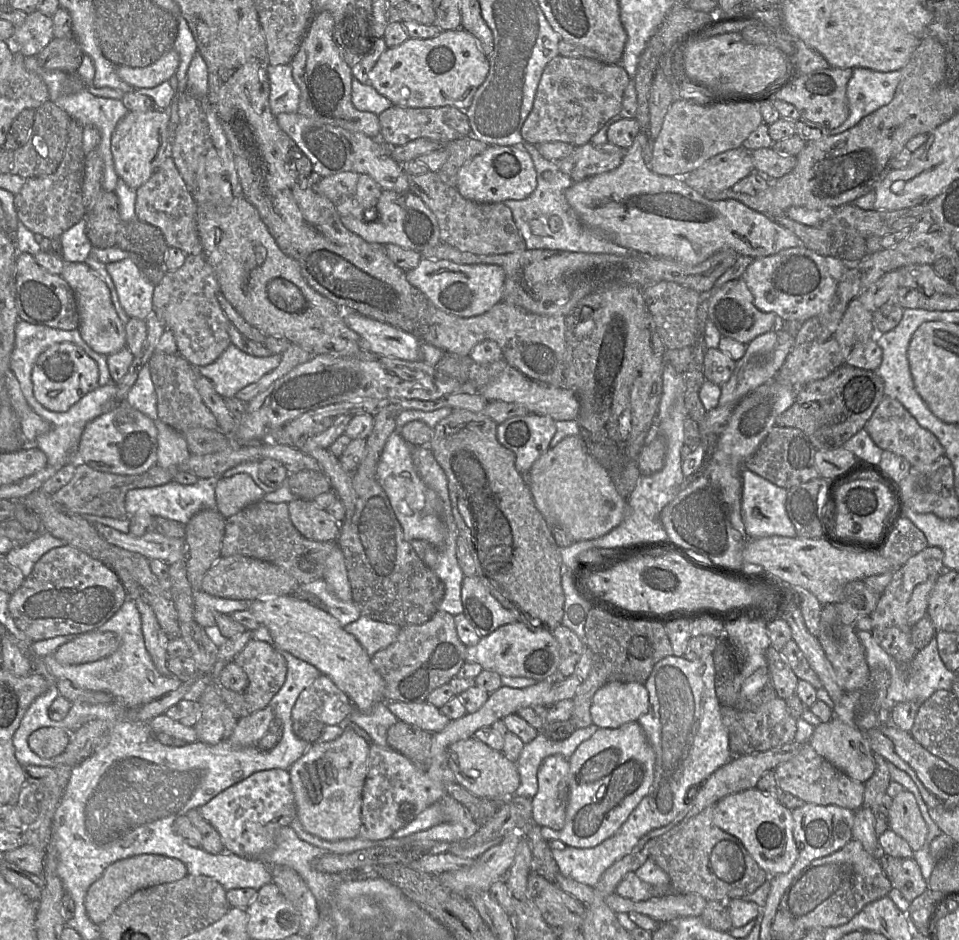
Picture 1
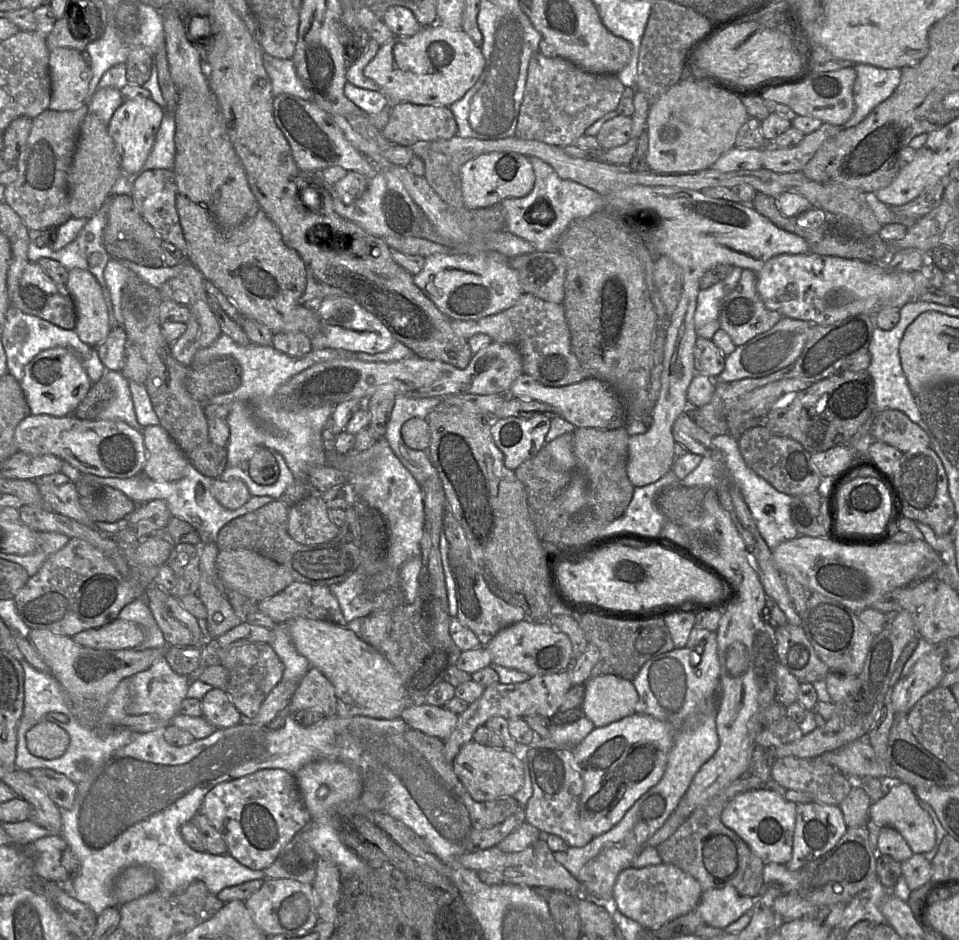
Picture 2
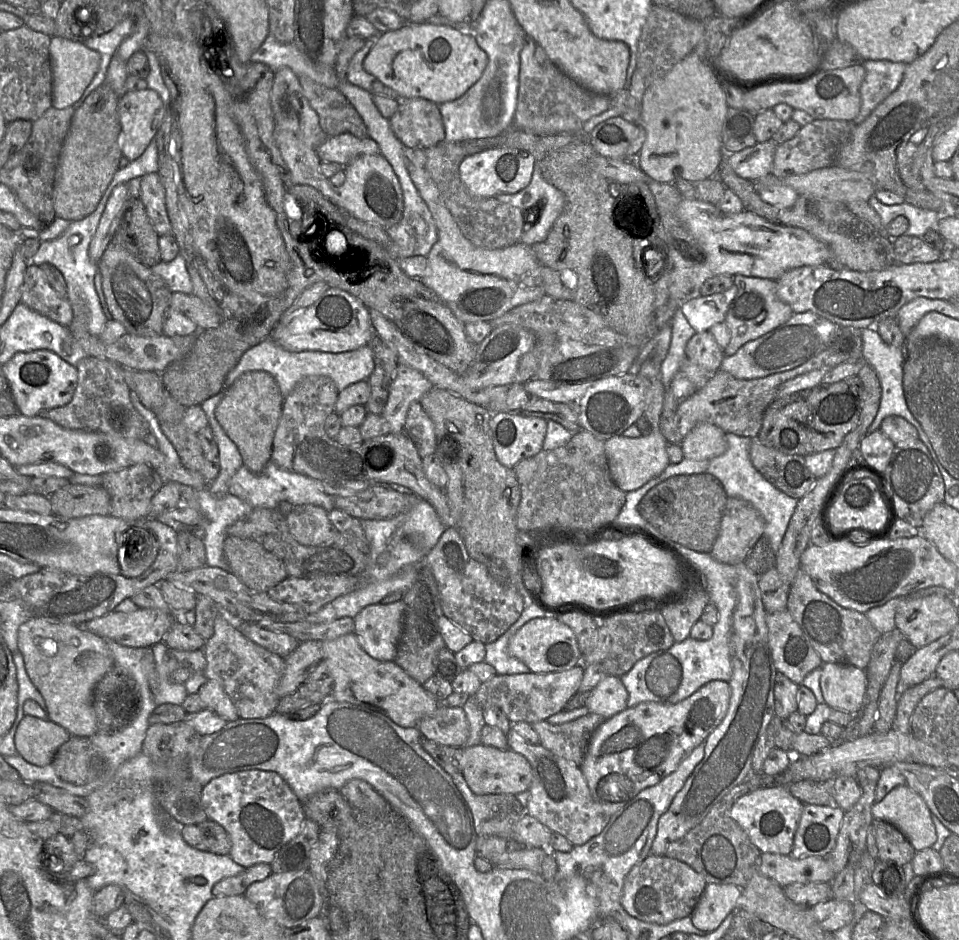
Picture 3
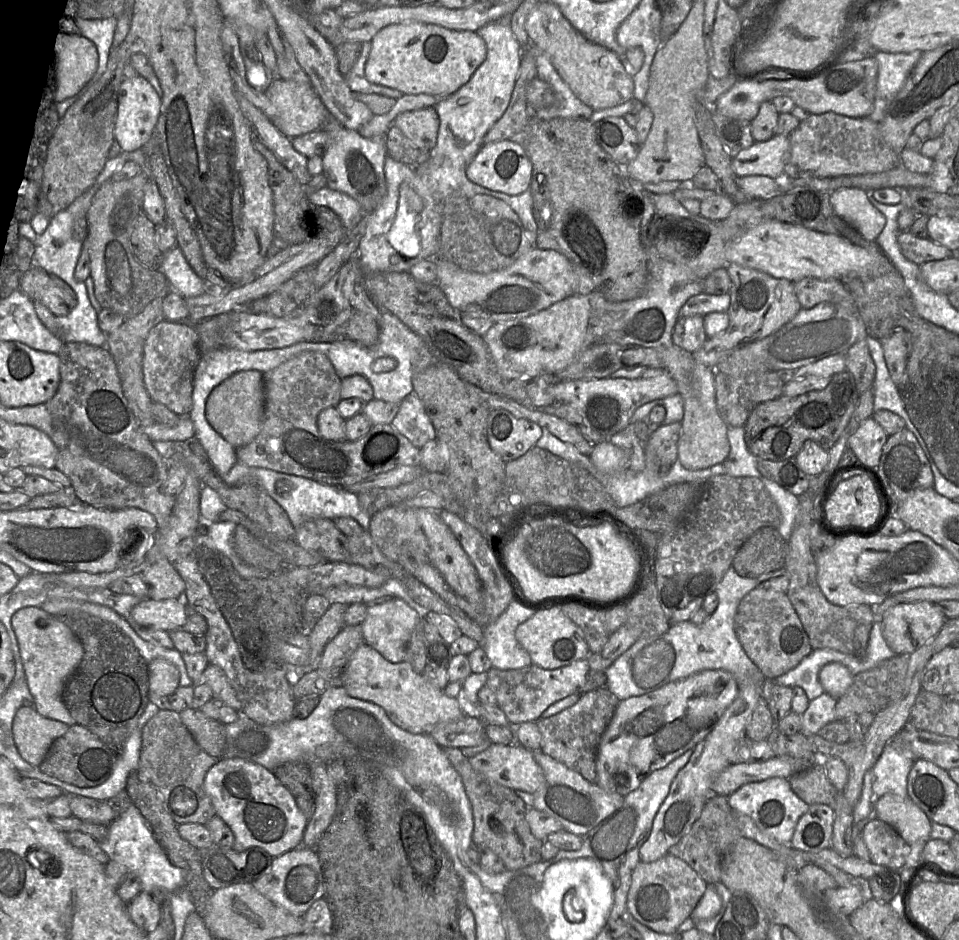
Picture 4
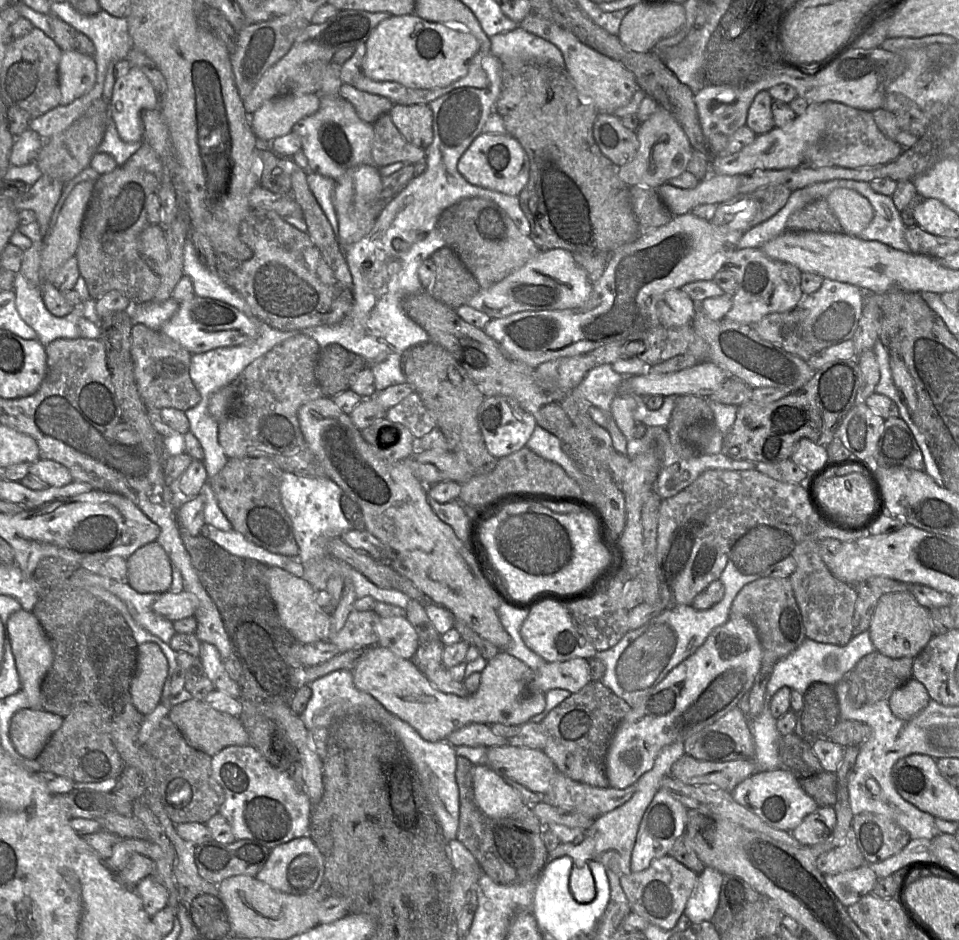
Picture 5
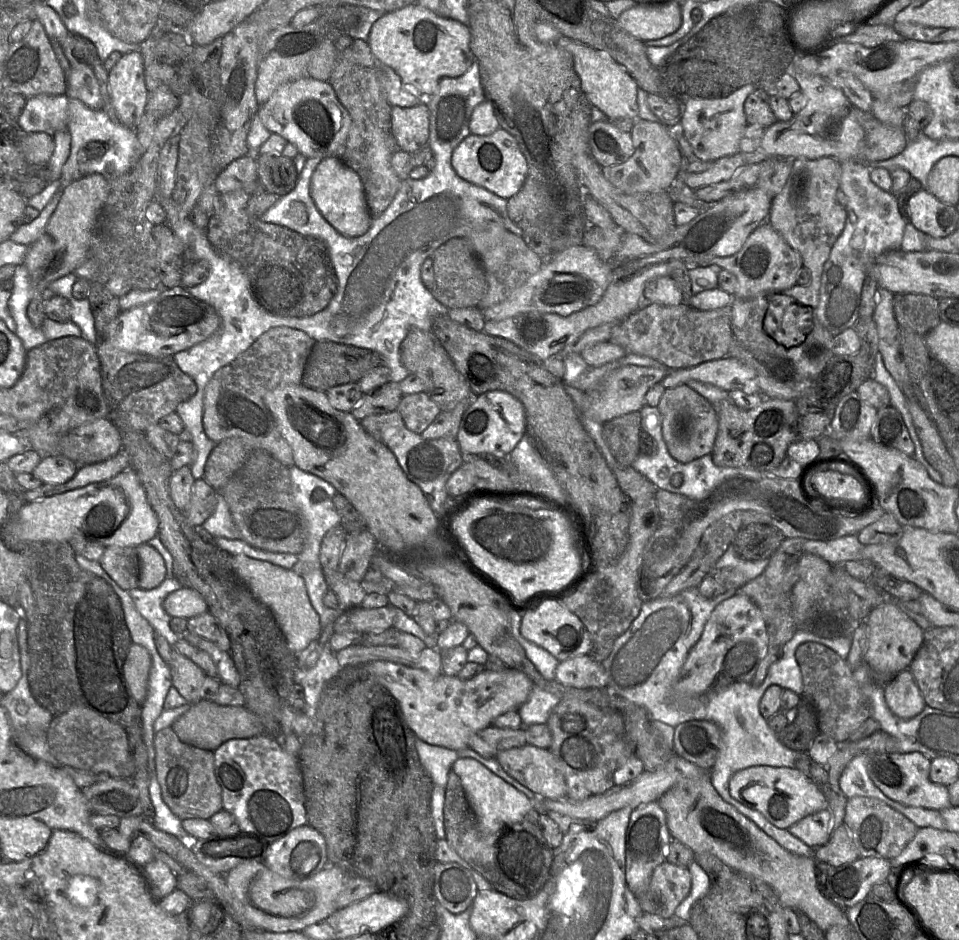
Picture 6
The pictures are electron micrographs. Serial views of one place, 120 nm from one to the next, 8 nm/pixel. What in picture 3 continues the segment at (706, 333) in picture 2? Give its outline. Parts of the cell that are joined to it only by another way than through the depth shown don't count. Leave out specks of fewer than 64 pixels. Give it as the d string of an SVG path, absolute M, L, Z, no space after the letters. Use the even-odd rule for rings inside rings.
M733 284L724 292L686 299L681 303L680 310L695 332L709 331L713 325L725 321L736 293L737 287Z

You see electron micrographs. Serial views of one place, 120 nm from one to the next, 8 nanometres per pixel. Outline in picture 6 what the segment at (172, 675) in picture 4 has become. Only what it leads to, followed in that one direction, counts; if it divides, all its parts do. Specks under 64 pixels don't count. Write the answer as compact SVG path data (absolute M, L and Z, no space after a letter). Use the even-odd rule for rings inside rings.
M133 643L123 665L123 673L131 694L139 705L146 698L151 663L147 649Z

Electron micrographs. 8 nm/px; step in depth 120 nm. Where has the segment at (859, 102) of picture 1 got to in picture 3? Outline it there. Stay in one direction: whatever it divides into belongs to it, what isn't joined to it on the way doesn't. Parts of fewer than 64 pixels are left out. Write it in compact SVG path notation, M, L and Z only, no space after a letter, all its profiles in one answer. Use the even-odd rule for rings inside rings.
M866 60L865 78L860 86L861 107L853 120L858 125L900 85L907 64L887 60Z

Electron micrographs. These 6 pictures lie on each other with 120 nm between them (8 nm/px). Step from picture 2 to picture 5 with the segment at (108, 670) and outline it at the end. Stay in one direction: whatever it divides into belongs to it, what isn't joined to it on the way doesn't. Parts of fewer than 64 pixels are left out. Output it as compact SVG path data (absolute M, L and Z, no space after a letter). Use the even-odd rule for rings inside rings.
M21 609L13 613L7 624L10 644L15 657L16 668L24 691L31 708L43 710L40 686L43 678L50 669L54 660L54 651L38 619L32 612Z

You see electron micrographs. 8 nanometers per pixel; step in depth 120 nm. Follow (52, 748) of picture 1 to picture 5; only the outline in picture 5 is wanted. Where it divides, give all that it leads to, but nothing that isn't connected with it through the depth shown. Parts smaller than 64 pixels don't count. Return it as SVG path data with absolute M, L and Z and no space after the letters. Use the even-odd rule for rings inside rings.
M18 710L10 723L10 738L15 750L27 759L36 759L63 718L44 710Z

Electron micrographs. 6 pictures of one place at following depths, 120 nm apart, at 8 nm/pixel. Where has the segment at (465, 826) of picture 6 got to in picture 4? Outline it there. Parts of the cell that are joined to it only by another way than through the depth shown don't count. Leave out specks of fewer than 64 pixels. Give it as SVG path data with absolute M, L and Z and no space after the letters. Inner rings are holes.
M442 747L446 757L462 779L473 816L472 843L476 848L492 850L504 863L506 870L518 870L542 861L543 842L531 833L526 821L527 805L515 791L487 781L471 766L459 748Z

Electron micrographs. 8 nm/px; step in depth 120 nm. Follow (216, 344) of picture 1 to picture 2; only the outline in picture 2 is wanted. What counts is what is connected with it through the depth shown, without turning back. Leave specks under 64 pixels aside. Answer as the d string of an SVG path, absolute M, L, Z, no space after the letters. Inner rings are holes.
M187 261L182 271L175 277L167 280L160 288L160 294L163 300L172 300L185 306L190 317L186 323L186 331L177 341L170 345L171 355L181 365L189 367L196 353L204 348L211 346L222 334L219 323L212 313L205 289L205 278L200 270L190 261Z

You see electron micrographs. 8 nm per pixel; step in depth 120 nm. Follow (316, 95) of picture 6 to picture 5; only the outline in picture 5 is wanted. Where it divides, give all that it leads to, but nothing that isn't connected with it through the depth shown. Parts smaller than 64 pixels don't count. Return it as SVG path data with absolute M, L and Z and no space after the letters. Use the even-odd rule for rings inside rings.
M320 95L320 107L314 114L302 119L293 129L301 140L301 151L308 159L310 171L333 180L360 165L372 165L373 126L363 121L353 105L341 95Z

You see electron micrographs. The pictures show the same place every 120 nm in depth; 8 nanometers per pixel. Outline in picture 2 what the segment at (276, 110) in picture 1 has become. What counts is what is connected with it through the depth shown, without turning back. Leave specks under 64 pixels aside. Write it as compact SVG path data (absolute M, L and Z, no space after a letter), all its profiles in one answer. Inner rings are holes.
M264 52L263 64L271 80L274 97L286 93L305 100L312 99L310 91L297 75L292 58L280 59Z

